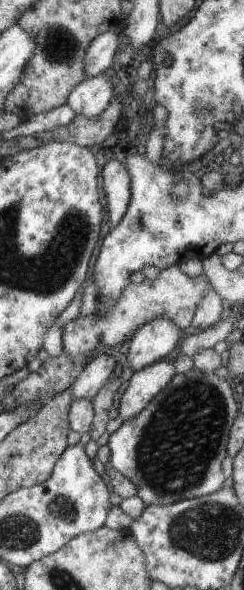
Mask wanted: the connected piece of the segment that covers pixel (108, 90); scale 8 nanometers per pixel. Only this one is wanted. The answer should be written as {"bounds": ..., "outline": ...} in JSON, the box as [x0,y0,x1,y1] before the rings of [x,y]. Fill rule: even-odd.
{"bounds":[67,75,116,118],"outline":[[[96,75],[86,78],[68,94],[67,105],[76,115],[94,118],[106,110],[116,94],[111,80],[104,75]]]}

